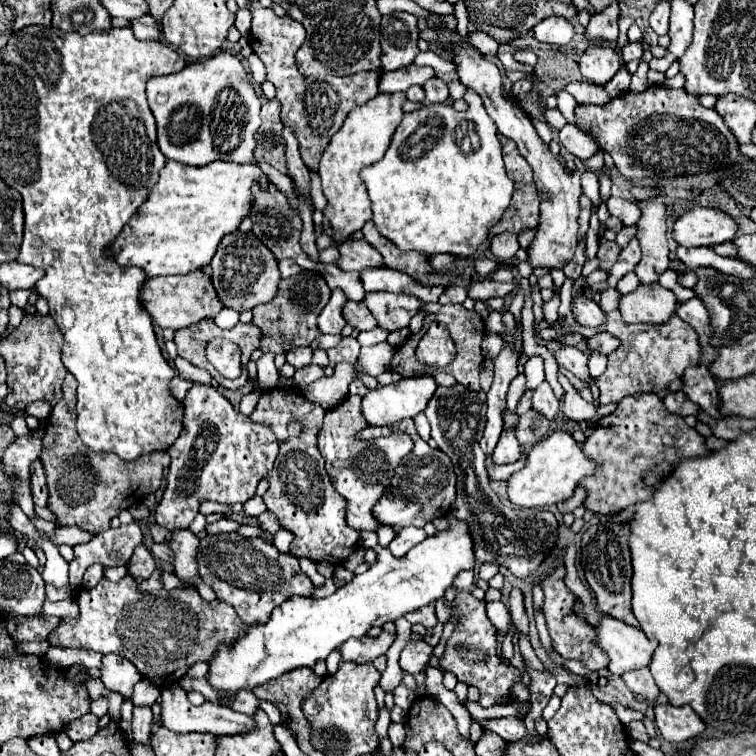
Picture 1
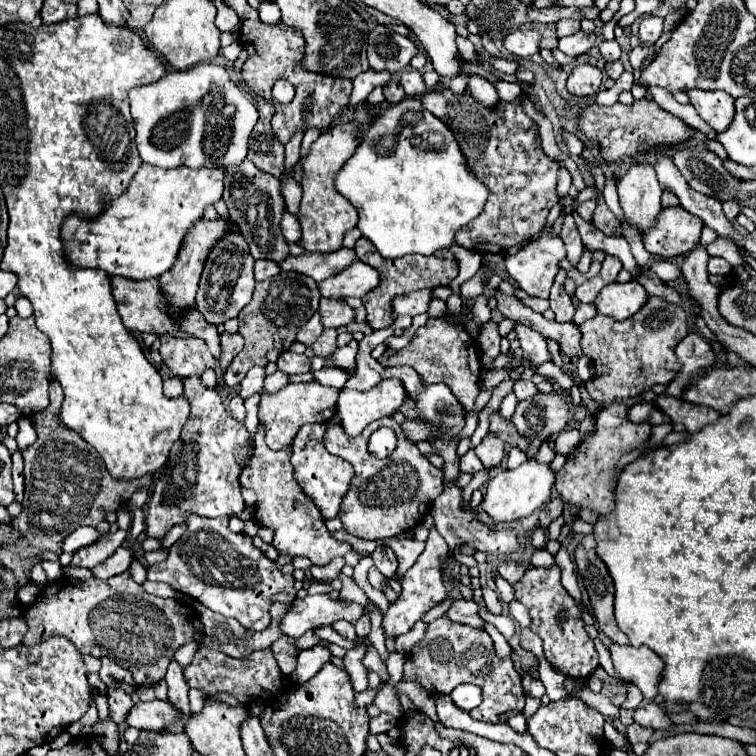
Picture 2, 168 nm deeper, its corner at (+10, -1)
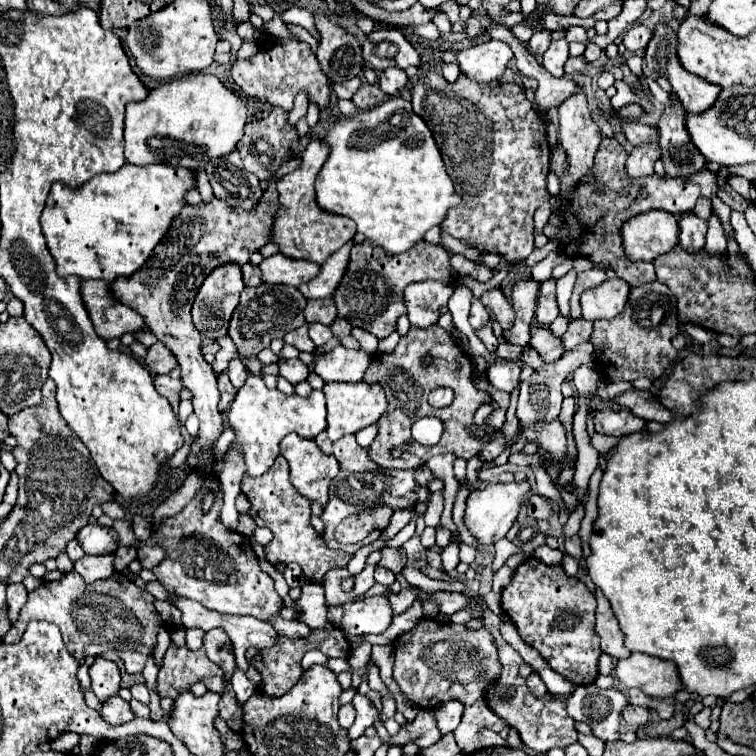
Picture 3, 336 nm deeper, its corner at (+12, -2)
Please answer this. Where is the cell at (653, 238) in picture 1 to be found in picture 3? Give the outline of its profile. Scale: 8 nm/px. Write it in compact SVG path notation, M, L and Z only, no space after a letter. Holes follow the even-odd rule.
M640 146L634 148L626 160L626 172L628 178L632 180L640 180L640 178L648 178L654 176L654 162L660 158L658 148L656 146Z

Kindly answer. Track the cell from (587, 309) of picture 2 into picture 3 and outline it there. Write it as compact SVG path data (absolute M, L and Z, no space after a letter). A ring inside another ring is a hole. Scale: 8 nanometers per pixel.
M576 318L568 324L568 330L566 334L562 336L562 342L564 342L564 348L566 350L572 350L576 348L578 344L582 344L584 340L590 338L590 332L592 332L592 322L584 320L584 318Z

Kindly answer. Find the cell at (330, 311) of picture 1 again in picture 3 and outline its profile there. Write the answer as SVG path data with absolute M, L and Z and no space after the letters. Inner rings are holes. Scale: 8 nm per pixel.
M304 324L304 326L298 328L298 330L288 332L288 336L284 336L284 342L296 346L296 348L302 350L302 352L314 352L314 348L316 348L314 342L312 342L310 336L308 336L308 324Z

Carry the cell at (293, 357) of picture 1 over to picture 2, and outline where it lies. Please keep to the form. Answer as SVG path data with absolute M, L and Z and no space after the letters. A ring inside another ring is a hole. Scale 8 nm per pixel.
M284 351L280 355L280 359L276 361L278 369L286 375L294 375L294 373L308 373L310 369L310 359L306 355L296 355L292 351Z

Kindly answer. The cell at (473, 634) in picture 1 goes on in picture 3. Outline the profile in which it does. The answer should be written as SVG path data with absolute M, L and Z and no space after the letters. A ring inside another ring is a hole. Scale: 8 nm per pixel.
M424 618L414 630L398 636L394 642L394 680L412 704L420 708L436 708L450 698L458 698L466 704L462 722L454 730L460 748L466 752L476 752L482 748L478 742L480 728L502 732L508 726L486 700L486 690L496 684L500 674L502 664L498 660L494 636L484 628L470 630L452 622Z

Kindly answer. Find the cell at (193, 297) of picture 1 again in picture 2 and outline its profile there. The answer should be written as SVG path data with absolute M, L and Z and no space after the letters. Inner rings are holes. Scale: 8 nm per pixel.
M110 277L110 285L112 285L112 295L114 295L114 301L116 301L116 307L118 307L118 313L122 317L122 323L126 329L130 331L152 331L152 333L158 333L158 335L164 335L164 333L170 333L170 331L188 331L190 335L194 337L200 337L206 341L208 335L204 335L204 327L214 327L210 323L206 323L206 319L202 319L202 315L196 311L196 309L190 309L186 313L186 319L180 319L180 321L172 321L164 311L160 311L160 301L162 301L162 295L158 291L158 279L146 279L146 281L132 281L132 279L122 279L122 277Z

